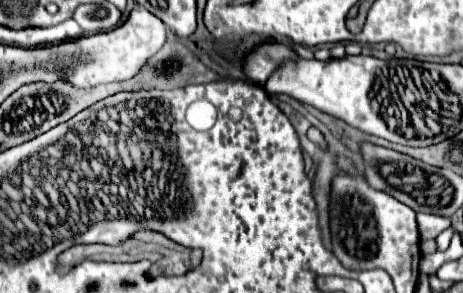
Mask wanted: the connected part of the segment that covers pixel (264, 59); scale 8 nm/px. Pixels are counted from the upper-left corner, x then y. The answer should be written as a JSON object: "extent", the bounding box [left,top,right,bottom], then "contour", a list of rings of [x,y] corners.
{"extent":[244,43,298,85],"contour":[[[270,43],[270,45],[262,45],[256,51],[252,51],[246,59],[244,59],[244,73],[258,85],[264,85],[266,79],[280,69],[282,63],[286,61],[298,61],[298,53],[294,53],[290,47],[286,47],[284,43]]]}

